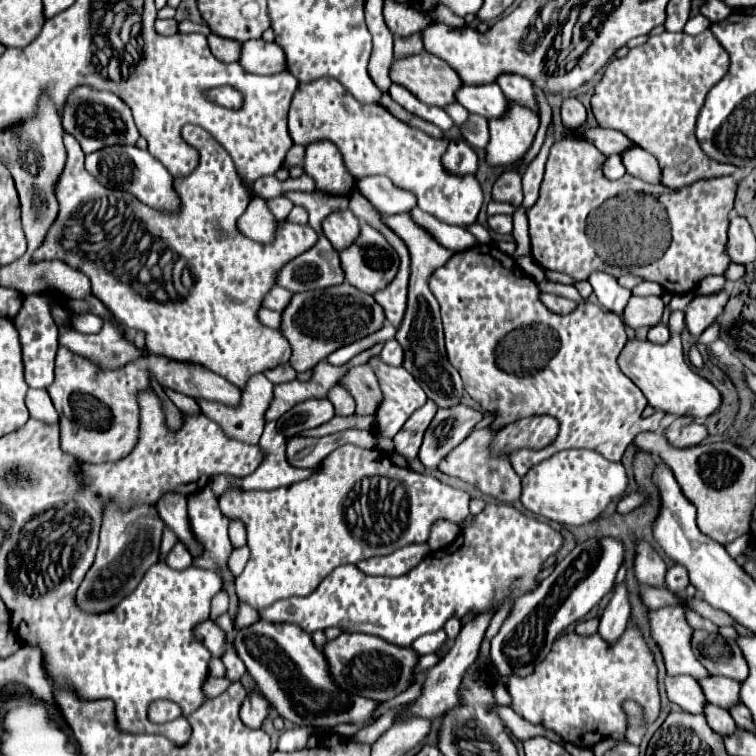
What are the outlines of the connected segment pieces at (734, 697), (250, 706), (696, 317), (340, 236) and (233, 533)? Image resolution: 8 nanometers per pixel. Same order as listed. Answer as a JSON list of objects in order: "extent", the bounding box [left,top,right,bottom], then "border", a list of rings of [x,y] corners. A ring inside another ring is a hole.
[{"extent":[699,675,741,709],"border":[[[711,675],[707,679],[701,679],[699,683],[701,683],[703,691],[705,691],[707,701],[717,705],[717,707],[729,709],[729,707],[733,707],[733,703],[741,703],[741,699],[739,699],[741,685],[737,681],[733,681],[733,679]]]},{"extent":[241,695,269,729],"border":[[[247,695],[247,699],[241,705],[241,721],[247,727],[259,729],[261,721],[267,717],[267,709],[269,709],[269,705],[267,705],[267,701],[263,697]]]},{"extent":[685,291,729,335],"border":[[[717,291],[711,295],[695,295],[695,299],[685,309],[685,323],[691,335],[701,335],[725,309],[729,295],[727,291]]]},{"extent":[323,209,359,251],"border":[[[347,209],[341,213],[333,213],[323,221],[323,231],[325,237],[331,241],[331,245],[341,251],[341,247],[349,247],[353,239],[357,239],[359,231],[359,221],[357,217]]]},{"extent":[229,519,247,547],"border":[[[229,519],[229,537],[231,537],[233,547],[247,545],[247,529],[245,529],[243,521],[239,521],[239,519]]]}]

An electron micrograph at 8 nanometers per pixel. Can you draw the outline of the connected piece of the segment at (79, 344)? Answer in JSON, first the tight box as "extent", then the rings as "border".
{"extent":[59,317,147,369],"border":[[[115,317],[103,319],[103,329],[97,335],[81,335],[69,327],[59,329],[59,345],[95,361],[101,369],[125,367],[129,361],[143,357],[147,351],[147,347],[139,349],[127,337],[127,329]]]}

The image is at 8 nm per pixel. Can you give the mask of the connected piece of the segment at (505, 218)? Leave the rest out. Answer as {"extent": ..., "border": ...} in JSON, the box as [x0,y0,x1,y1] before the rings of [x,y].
{"extent":[489,215,513,233],"border":[[[495,215],[495,217],[489,217],[489,227],[497,233],[511,233],[513,219],[511,215]]]}

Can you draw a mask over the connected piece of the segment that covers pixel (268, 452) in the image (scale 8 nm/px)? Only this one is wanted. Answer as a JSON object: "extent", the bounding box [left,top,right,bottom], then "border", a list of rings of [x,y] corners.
{"extent":[211,421,321,495],"border":[[[275,421],[265,423],[265,431],[259,441],[261,451],[265,451],[265,461],[261,461],[261,467],[257,467],[257,471],[253,471],[251,475],[243,479],[235,479],[227,475],[213,477],[211,479],[213,493],[221,495],[227,489],[227,485],[239,485],[245,489],[279,489],[279,487],[287,487],[297,481],[309,479],[313,473],[321,469],[321,465],[313,469],[295,469],[293,465],[287,463],[285,445],[279,441],[285,441],[285,437],[277,431]]]}

